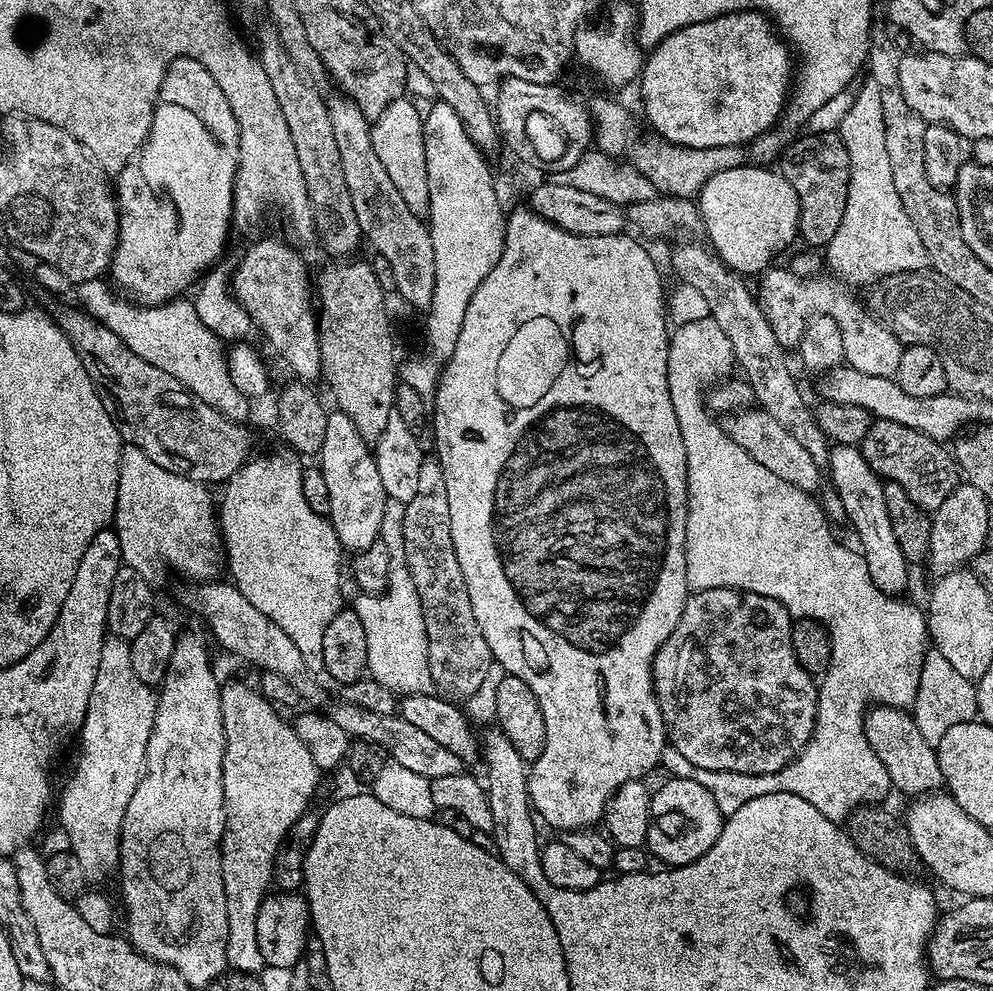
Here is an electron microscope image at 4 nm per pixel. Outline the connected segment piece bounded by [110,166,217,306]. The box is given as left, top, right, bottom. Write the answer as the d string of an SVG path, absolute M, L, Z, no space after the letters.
M139 166L123 168L115 180L114 199L120 227L110 265L111 283L121 293L129 292L124 294L135 303L145 306L165 304L167 300L183 297L187 293L184 291L197 283L201 273L217 263L214 249L206 248L204 244L188 244L188 240L192 240L192 228L184 232L181 244L177 242L179 222L176 211L168 202L160 204L161 197L146 182Z

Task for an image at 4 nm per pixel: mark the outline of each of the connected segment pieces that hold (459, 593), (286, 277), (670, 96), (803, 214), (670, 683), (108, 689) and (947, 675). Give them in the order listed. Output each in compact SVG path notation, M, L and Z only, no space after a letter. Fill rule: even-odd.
M425 458L422 462L422 470L418 470L418 494L410 498L404 509L404 557L410 578L414 578L414 590L418 590L422 602L432 682L437 693L453 702L463 702L482 686L494 661L486 638L482 638L482 626L474 618L474 606L470 606L458 554L454 554L454 538L450 538L450 498L446 498L446 478L439 459Z
M260 240L230 276L230 288L251 314L258 332L304 382L321 379L320 329L314 311L314 280L298 253L276 240ZM312 303L312 304L311 304Z
M753 10L751 12L731 12L725 16L716 16L712 20L707 20L701 24L691 24L678 29L674 34L670 34L647 53L638 77L638 85L640 84L640 96L644 99L644 112L648 115L653 130L657 132L655 135L661 141L679 144L681 149L691 150L693 148L721 148L722 146L734 146L735 144L744 146L756 140L762 133L769 131L779 121L783 113L793 76L794 56L789 45L781 39L777 29L773 27L763 12Z
M836 132L800 134L793 140L796 141L793 144L791 141L779 157L778 171L781 176L786 178L786 182L790 182L790 186L794 186L794 194L798 194L798 202L800 203L799 239L801 241L804 239L808 243L805 245L809 249L824 250L834 238L834 234L838 234L838 225L842 222L842 214L846 214L846 194L850 182L850 166L848 165L846 146Z
M711 588L701 592L693 591L688 597L686 606L682 610L682 618L678 618L678 626L662 642L652 660L652 689L656 691L656 701L660 707L660 713L664 719L664 730L667 743L682 758L694 762L694 766L702 766L702 770L714 770L715 772L737 772L738 774L770 774L782 770L791 760L796 759L797 754L810 742L812 731L816 725L816 707L820 701L818 684L814 677L802 670L798 658L794 654L792 645L793 617L774 598L744 592L741 588Z
M109 635L102 646L102 658L98 658L98 678L94 678L90 706L78 733L80 757L60 796L60 824L72 843L70 850L78 858L89 885L100 886L111 872L113 875L117 871L122 818L126 818L126 806L130 806L130 798L134 798L134 790L138 790L138 782L144 776L146 746L150 742L150 730L154 730L157 701L153 685L139 680L134 674L134 666L130 666L129 641Z
M929 647L924 654L922 670L918 678L918 694L912 703L910 715L922 733L922 738L933 746L940 743L942 734L959 724L967 724L977 719L976 715L976 685L971 680L962 678L946 654L939 647Z

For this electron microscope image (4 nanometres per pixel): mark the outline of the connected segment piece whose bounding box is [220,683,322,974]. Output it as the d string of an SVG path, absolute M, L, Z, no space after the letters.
M225 683L220 701L226 738L222 762L224 840L220 844L226 890L226 958L233 971L259 974L266 965L262 950L258 950L258 906L273 883L274 854L290 826L309 811L322 772L291 723L279 716L277 705L253 685Z

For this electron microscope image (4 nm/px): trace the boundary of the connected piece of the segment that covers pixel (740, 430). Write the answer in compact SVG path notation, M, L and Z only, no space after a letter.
M753 406L737 411L735 414L725 415L722 427L728 437L734 438L735 444L742 452L748 452L750 458L754 458L754 462L762 462L762 466L766 466L770 474L778 474L782 482L790 482L790 486L798 486L803 492L809 494L821 491L821 465L816 464L814 458L810 458L810 453L775 418L770 418L770 414L766 414L763 408Z

